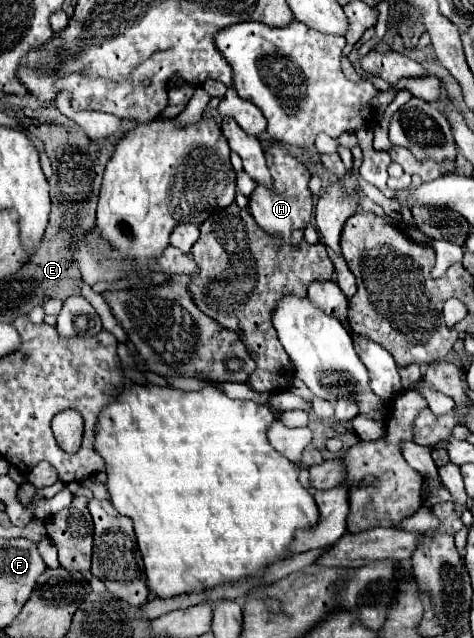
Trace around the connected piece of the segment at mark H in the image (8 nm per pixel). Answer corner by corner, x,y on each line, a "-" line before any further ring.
280,145
266,147
266,161
274,179
274,189
256,187
254,193
250,195
248,209
262,231
266,231
270,237
278,237
290,247
298,247
298,243
302,241
304,229
312,217
312,193
308,191
310,171
288,149

